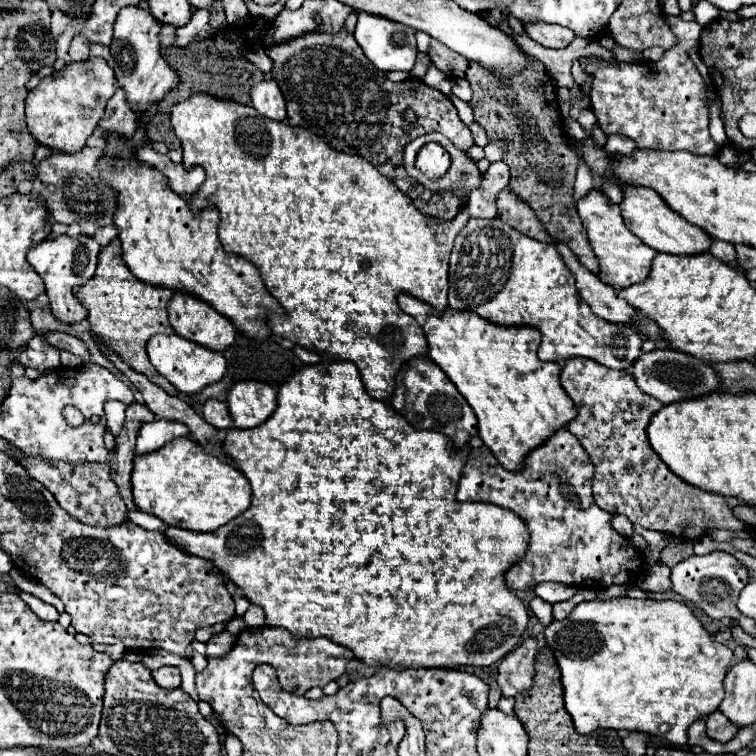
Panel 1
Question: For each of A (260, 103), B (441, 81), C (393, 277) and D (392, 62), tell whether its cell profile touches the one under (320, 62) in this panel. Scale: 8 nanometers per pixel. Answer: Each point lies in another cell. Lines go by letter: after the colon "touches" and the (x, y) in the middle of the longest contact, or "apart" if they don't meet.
A: touches (283, 98)
B: touches (435, 89)
C: touches (349, 153)
D: touches (365, 55)

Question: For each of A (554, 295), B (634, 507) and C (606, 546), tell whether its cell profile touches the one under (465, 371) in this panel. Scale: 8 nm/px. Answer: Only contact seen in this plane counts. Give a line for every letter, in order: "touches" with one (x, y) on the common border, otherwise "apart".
A: touches (510, 326)
B: touches (567, 395)
C: touches (527, 454)

